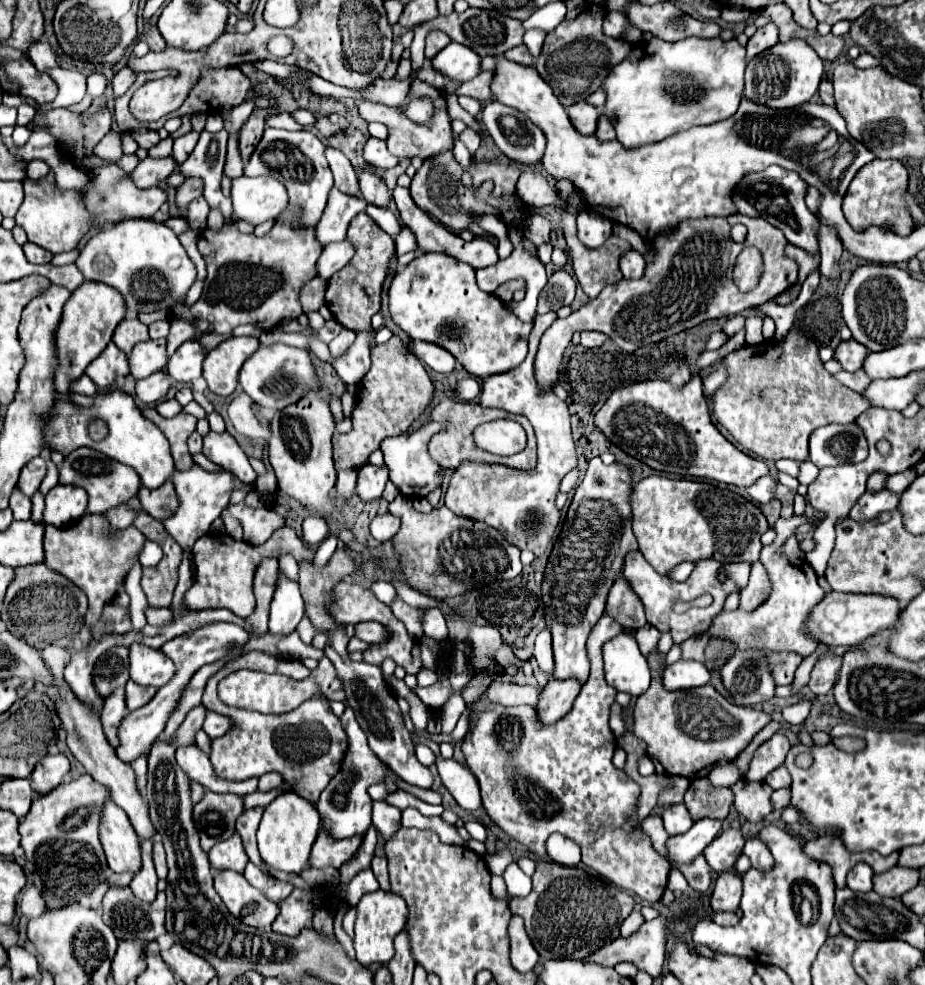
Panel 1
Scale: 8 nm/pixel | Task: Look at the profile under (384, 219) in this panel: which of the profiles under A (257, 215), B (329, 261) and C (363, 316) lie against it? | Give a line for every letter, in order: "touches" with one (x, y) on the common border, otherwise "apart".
A: apart
B: apart
C: touches (378, 225)

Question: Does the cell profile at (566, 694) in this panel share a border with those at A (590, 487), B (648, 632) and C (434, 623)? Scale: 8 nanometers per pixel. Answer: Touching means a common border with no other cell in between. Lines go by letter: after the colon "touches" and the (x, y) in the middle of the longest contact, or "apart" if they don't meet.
A: touches (568, 678)
B: apart
C: apart

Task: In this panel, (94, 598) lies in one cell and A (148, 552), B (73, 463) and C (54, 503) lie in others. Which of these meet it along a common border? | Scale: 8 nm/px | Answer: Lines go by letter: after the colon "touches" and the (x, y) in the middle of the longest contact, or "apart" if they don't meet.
A: touches (141, 548)
B: touches (94, 513)
C: touches (66, 525)

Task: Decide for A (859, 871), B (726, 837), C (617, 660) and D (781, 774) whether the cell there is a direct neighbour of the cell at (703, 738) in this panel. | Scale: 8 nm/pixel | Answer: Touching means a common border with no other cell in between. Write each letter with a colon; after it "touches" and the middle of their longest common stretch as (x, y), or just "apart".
A: apart
B: apart
C: touches (650, 677)
D: apart

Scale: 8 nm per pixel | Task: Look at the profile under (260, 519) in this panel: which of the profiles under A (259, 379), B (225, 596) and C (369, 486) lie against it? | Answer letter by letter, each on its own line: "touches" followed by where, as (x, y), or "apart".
A: apart
B: touches (264, 541)
C: apart

